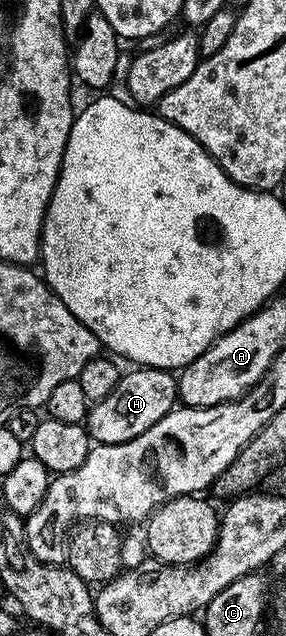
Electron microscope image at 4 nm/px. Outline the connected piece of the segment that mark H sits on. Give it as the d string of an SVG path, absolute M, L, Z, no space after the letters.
M137 366L134 372L126 371L119 386L99 403L92 405L87 417L87 431L96 443L118 444L139 438L143 430L151 430L178 403L177 376L167 368Z

